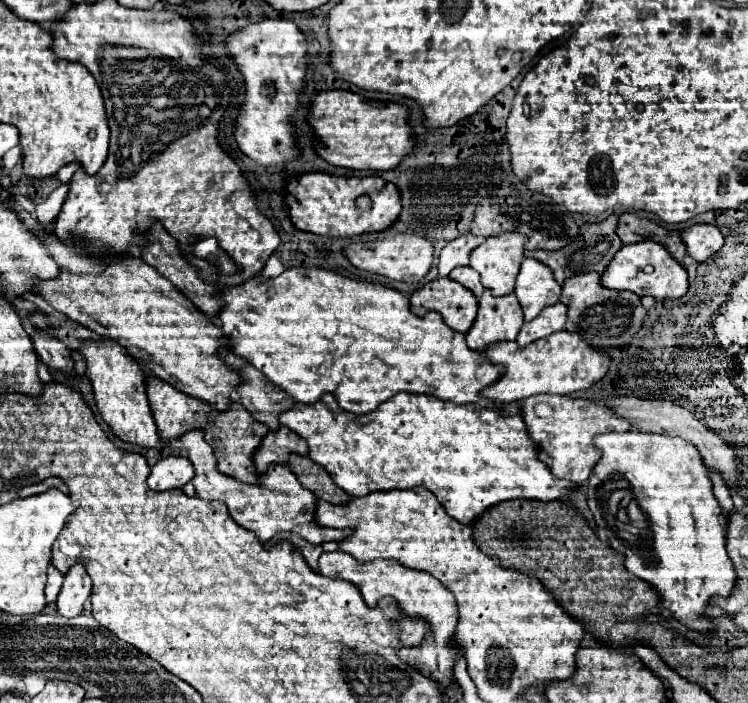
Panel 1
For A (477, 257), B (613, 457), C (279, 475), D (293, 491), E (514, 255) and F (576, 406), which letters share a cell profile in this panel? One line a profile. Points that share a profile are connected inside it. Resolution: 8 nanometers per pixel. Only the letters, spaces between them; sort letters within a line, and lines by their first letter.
A E
B
C D
F

